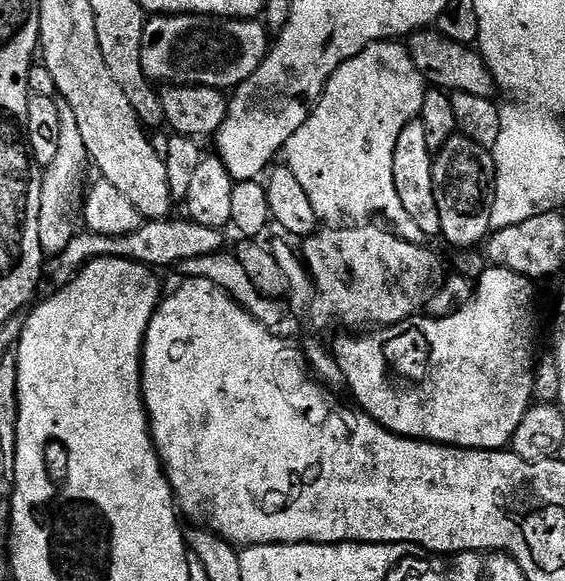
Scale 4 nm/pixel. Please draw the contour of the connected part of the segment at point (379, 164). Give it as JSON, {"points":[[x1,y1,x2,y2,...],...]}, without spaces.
{"points":[[397,41,373,43,335,69,316,107,287,141,283,152,284,162,303,184,318,220,337,225,342,221,369,221,380,211,401,211,393,172,395,145,399,145,399,133,405,126,420,116,426,90,427,81,411,61,408,50]]}

